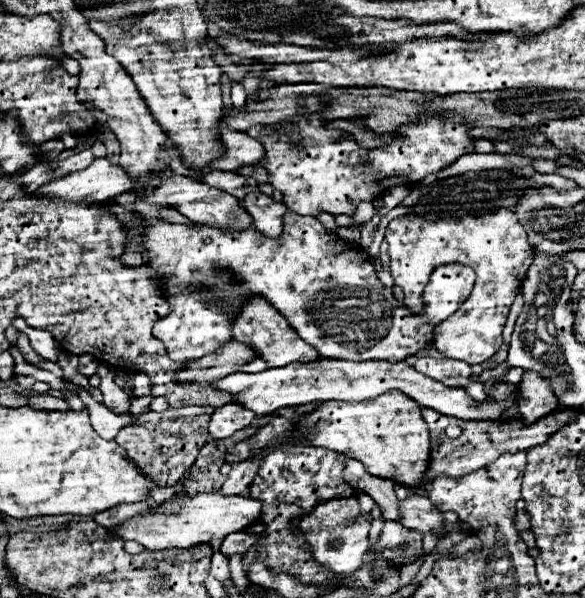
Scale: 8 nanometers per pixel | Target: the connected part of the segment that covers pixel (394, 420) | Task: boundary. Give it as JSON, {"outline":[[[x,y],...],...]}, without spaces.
{"outline":[[[392,390],[388,394],[382,394],[364,402],[334,402],[332,400],[332,402],[324,402],[320,408],[308,414],[308,422],[298,422],[294,430],[294,438],[290,438],[290,442],[306,442],[312,446],[322,446],[322,448],[342,452],[348,458],[360,460],[372,476],[388,478],[406,488],[420,488],[420,474],[428,470],[428,454],[432,450],[428,424],[424,422],[420,410],[422,408],[418,406],[418,402],[412,402],[412,398],[406,398],[398,390]]]}

